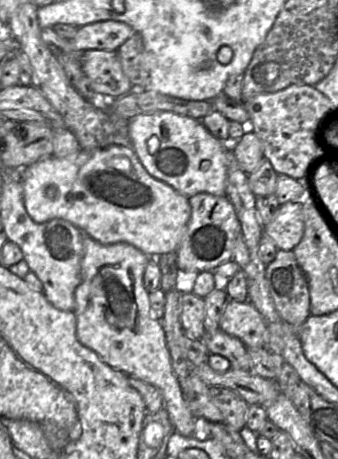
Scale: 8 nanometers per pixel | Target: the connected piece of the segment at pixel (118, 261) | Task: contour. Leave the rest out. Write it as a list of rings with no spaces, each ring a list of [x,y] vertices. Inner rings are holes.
[[[83,233],[81,280],[74,292],[76,336],[111,368],[158,388],[175,433],[189,437],[194,435],[195,417],[173,372],[164,329],[151,313],[149,292],[143,283],[150,259],[129,243],[102,244]]]

